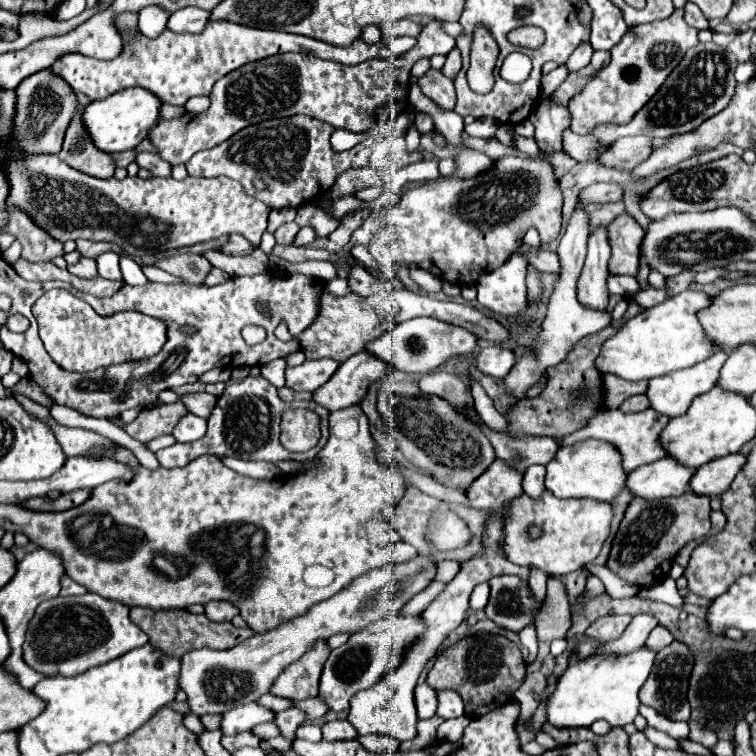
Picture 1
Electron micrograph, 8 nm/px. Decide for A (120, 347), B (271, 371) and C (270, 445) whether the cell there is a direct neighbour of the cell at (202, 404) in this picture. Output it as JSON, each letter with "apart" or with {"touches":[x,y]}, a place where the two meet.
{"A":"apart","B":"apart","C":{"touches":[213,408]}}

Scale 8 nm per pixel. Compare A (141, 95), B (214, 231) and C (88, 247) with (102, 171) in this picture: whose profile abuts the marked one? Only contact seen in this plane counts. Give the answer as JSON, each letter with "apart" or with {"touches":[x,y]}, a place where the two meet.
{"A":{"touches":[91,136]},"B":{"touches":[82,171]},"C":"apart"}

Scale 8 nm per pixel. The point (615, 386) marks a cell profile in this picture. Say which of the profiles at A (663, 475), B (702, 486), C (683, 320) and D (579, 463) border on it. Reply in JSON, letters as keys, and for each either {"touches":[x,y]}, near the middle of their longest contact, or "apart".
{"A":"apart","B":"apart","C":{"touches":[625,379]},"D":"apart"}

